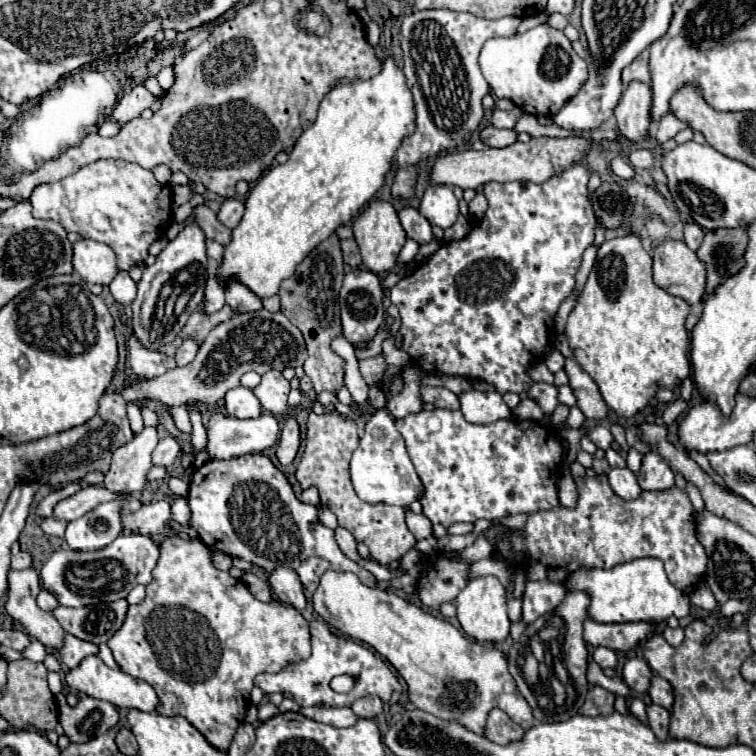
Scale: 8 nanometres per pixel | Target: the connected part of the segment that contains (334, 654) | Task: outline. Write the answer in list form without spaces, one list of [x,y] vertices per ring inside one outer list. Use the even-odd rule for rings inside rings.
[[[315,619],[309,623],[311,627],[311,657],[307,661],[289,665],[281,673],[261,673],[255,677],[255,685],[259,685],[265,693],[287,693],[291,695],[301,707],[307,705],[331,705],[331,707],[349,707],[353,699],[365,697],[365,695],[379,695],[383,701],[391,699],[393,691],[401,691],[399,679],[393,675],[389,665],[377,657],[369,647],[361,645],[361,641],[355,641],[351,637],[337,635],[329,631],[329,625],[321,619]],[[335,675],[349,675],[355,679],[355,687],[349,693],[335,693],[329,687],[329,681]]]

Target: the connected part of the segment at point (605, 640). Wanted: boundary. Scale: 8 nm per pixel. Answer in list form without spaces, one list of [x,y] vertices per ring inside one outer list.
[[[585,621],[585,641],[593,647],[609,647],[613,651],[631,651],[641,641],[655,631],[653,621],[635,621],[635,623],[595,623]]]

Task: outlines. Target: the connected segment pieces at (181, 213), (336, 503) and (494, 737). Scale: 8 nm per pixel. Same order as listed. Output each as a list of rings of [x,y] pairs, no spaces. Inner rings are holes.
[[[195,194],[189,202],[173,210],[175,221],[178,223],[185,221],[191,216],[193,207],[195,207],[195,205],[203,204],[204,202],[204,198],[200,194]]]
[[[309,413],[307,421],[307,445],[305,453],[297,465],[297,481],[303,489],[315,485],[319,489],[321,503],[327,505],[339,519],[339,525],[353,533],[353,537],[359,543],[365,543],[369,547],[371,559],[387,567],[391,561],[397,561],[403,557],[413,545],[415,537],[409,533],[405,525],[405,509],[403,507],[389,507],[385,503],[365,503],[357,497],[351,479],[349,479],[349,459],[351,453],[357,449],[359,437],[357,437],[357,425],[339,413],[323,413],[315,415]],[[309,437],[317,437],[313,441],[313,459],[309,459]]]
[[[493,709],[487,717],[487,725],[485,725],[485,731],[483,735],[493,741],[493,743],[499,743],[499,745],[507,745],[511,741],[519,741],[523,737],[523,729],[513,723],[509,719],[507,713],[503,713],[501,709]]]

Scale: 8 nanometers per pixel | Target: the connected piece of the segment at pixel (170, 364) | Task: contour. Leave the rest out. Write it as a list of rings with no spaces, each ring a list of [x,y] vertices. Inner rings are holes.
[[[129,321],[129,365],[135,371],[137,377],[141,379],[151,379],[167,373],[169,369],[175,367],[175,359],[159,353],[159,351],[149,351],[145,349],[131,331],[131,321]]]

